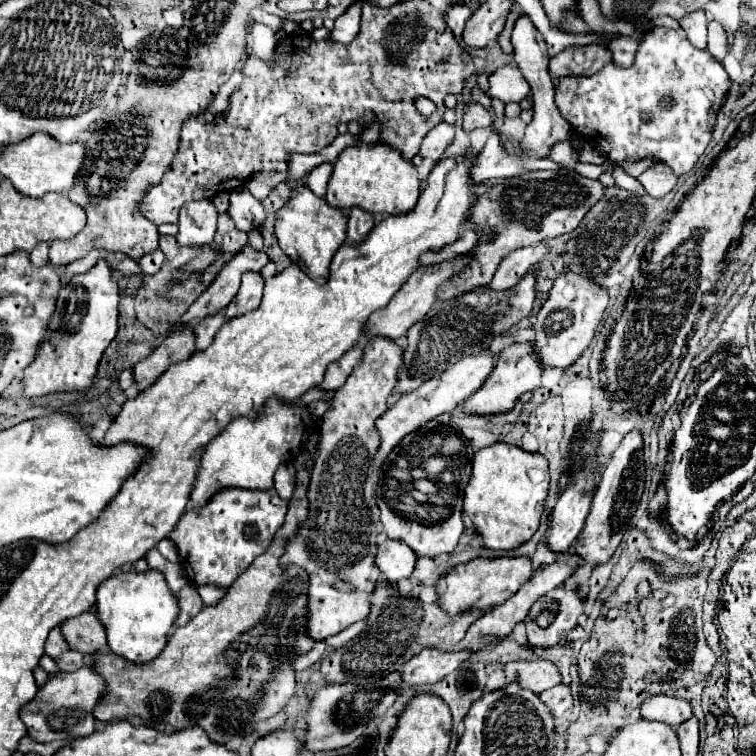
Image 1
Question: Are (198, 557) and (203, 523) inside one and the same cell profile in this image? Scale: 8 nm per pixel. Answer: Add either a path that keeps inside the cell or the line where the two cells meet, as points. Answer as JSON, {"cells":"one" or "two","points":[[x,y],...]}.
{"cells":"one","points":[[195,542]]}

